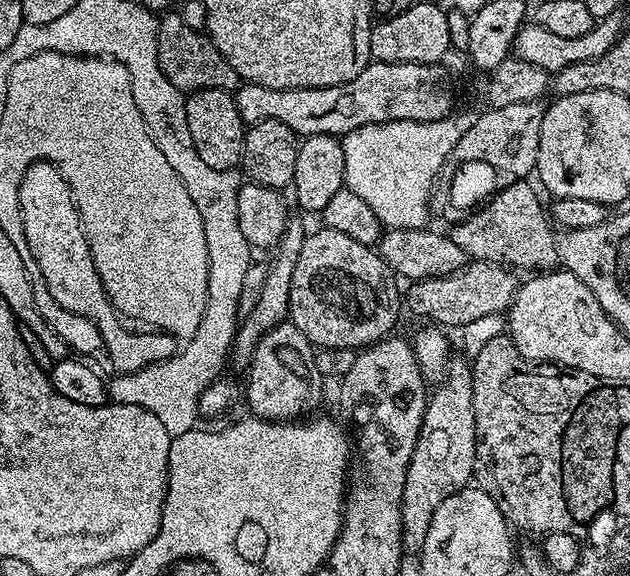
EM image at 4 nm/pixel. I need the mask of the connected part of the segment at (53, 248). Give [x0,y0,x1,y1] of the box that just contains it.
[18,161,179,374]

